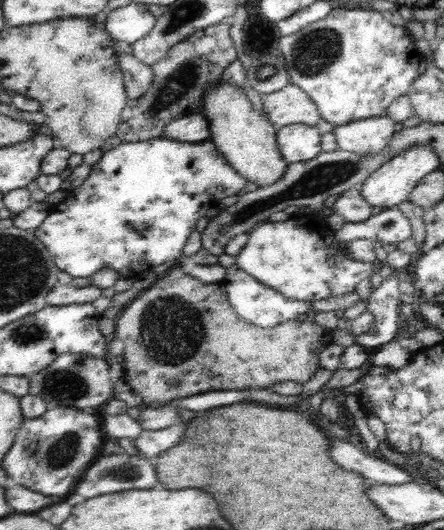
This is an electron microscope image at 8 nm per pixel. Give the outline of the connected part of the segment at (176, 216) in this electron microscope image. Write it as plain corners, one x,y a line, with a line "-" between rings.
167,137
139,142
122,141
103,153
99,162
92,165
85,183
69,191
69,196
53,206
51,214
34,233
46,246
63,276
91,277
107,265
115,269
121,278
135,279
152,267
183,256
184,245
197,220
205,217
207,210
218,206
221,199
244,192
246,183
210,139
199,143

